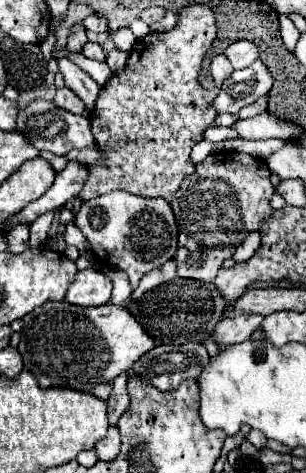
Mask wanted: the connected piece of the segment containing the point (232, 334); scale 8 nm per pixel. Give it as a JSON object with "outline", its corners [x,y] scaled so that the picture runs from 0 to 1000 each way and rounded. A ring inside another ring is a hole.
{"outline":[[[791,664],[765,672],[725,672],[706,689],[706,719],[725,732],[752,732],[771,723],[797,723],[824,710],[837,693],[850,693],[863,668],[850,664]]]}

